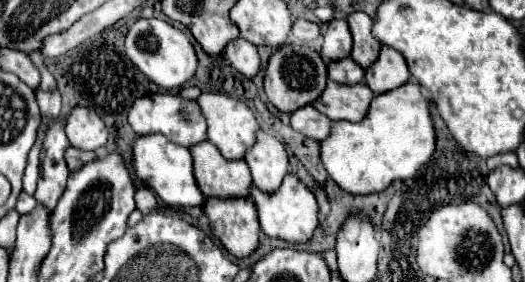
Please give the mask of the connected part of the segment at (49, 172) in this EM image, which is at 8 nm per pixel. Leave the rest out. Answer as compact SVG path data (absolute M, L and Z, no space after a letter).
M58 120L48 130L48 136L44 140L40 154L40 178L38 178L38 188L34 192L36 202L50 212L54 212L60 196L64 194L66 180L70 176L70 170L64 160L64 152L68 150L68 146L70 142L64 134L64 122Z

